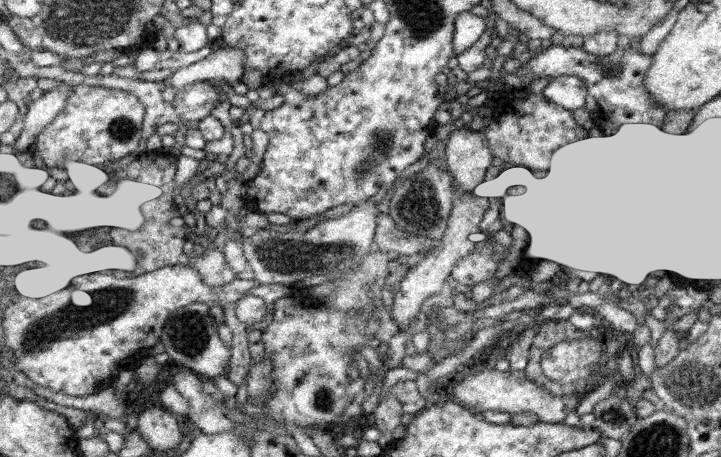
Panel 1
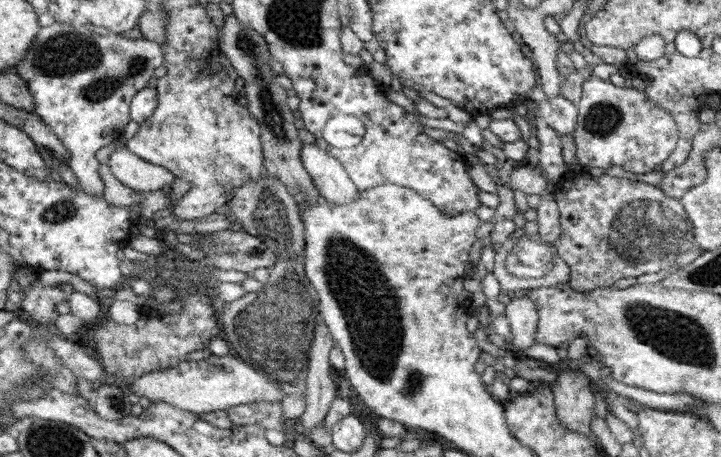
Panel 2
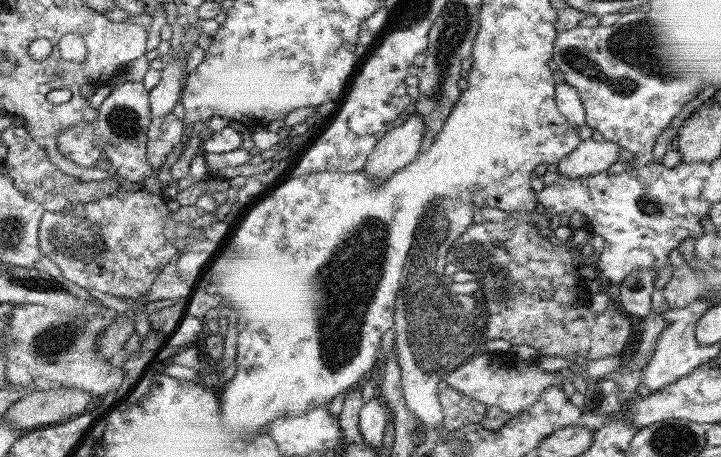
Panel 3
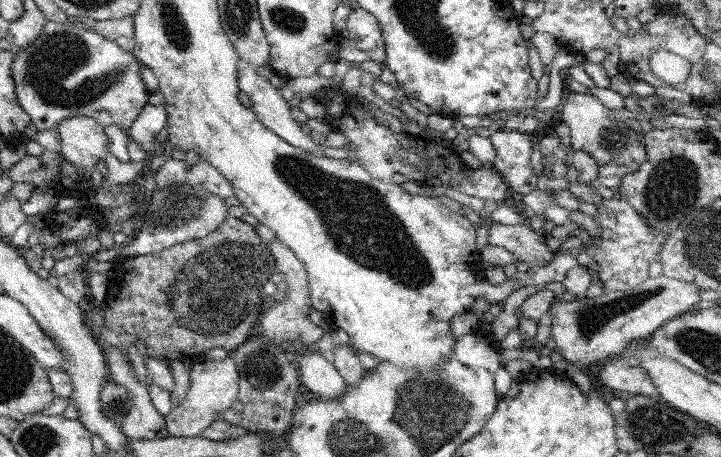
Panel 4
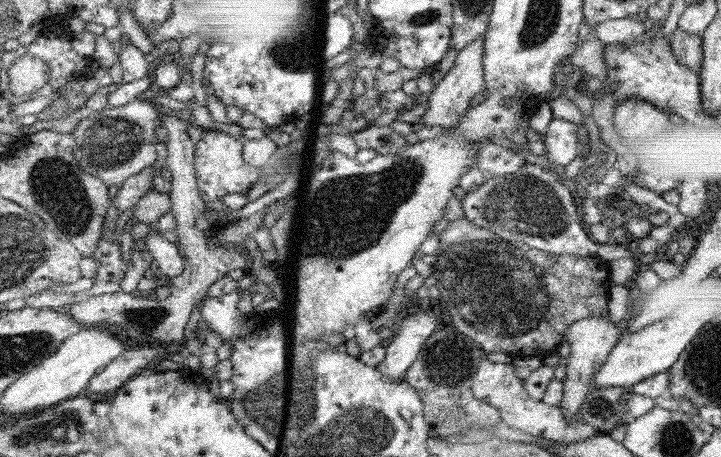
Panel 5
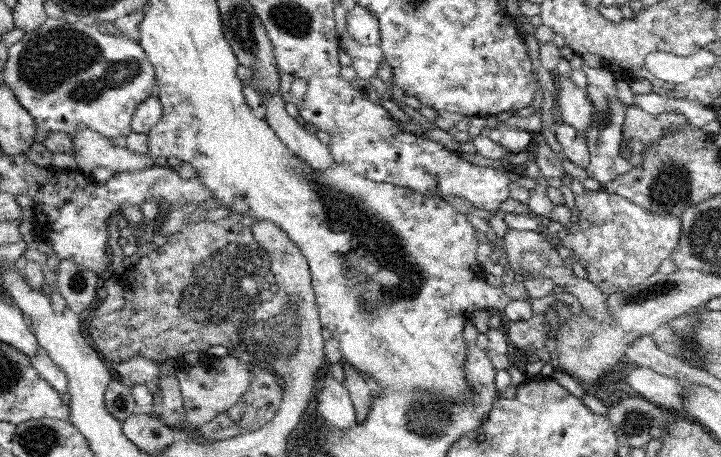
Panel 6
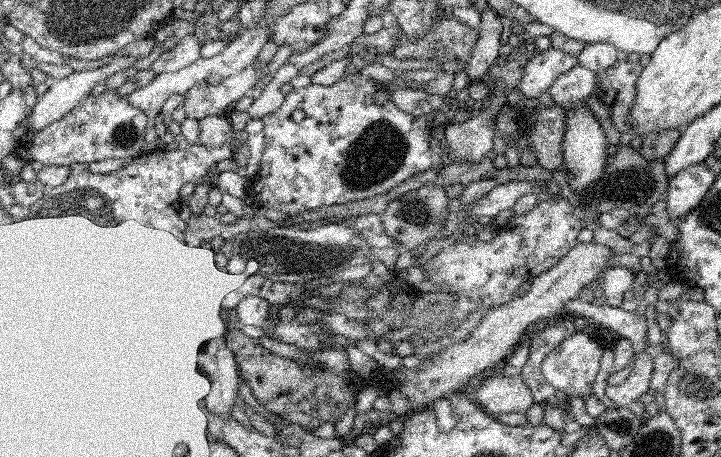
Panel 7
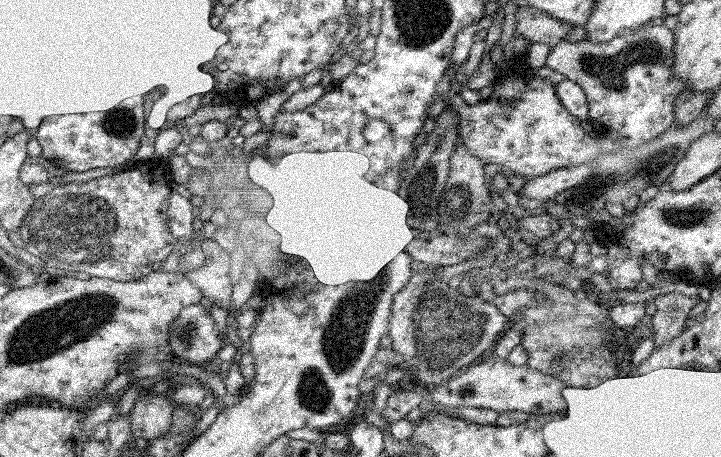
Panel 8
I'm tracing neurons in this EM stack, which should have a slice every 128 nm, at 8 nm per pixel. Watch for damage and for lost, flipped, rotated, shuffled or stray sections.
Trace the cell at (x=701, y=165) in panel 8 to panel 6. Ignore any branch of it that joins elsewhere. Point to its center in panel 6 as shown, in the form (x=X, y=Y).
(x=14, y=130)

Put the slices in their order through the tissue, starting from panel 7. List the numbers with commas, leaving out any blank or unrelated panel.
7, 1, 8, 2, 3, 6, 4, 5

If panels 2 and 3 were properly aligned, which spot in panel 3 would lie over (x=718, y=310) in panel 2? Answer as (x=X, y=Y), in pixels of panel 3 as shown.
(x=8, y=315)

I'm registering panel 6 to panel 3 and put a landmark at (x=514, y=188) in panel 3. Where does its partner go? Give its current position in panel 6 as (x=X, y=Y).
(x=201, y=192)

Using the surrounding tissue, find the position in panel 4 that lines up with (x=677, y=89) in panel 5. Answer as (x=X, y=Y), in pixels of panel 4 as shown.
(x=36, y=90)

